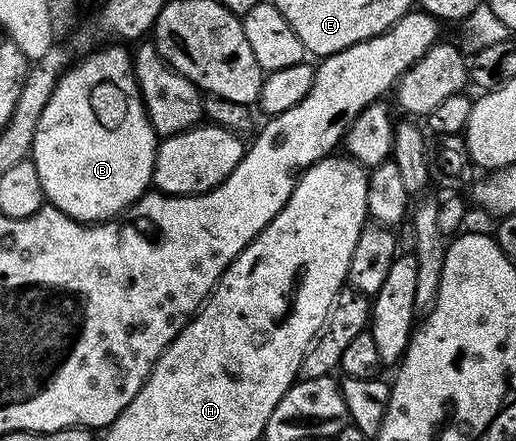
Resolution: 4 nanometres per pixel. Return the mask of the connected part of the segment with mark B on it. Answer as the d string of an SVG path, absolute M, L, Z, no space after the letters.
M109 43L81 55L84 57L77 64L75 61L65 68L50 94L50 102L46 102L46 110L42 110L42 118L38 118L38 130L34 134L30 159L42 181L45 201L81 224L119 217L152 184L158 137L140 101L132 56L124 48L127 47Z

